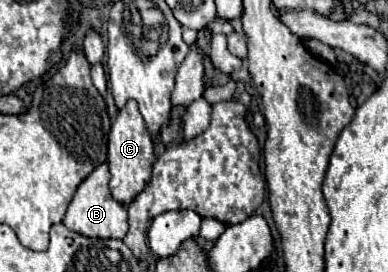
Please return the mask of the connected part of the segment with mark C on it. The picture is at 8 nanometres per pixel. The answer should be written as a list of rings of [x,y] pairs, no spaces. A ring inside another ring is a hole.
[[[130,100],[118,114],[118,118],[112,124],[110,138],[108,138],[108,166],[110,166],[110,192],[112,198],[124,206],[128,206],[150,182],[152,164],[154,164],[154,144],[150,138],[150,132],[146,130],[144,118],[138,110],[138,104]]]

